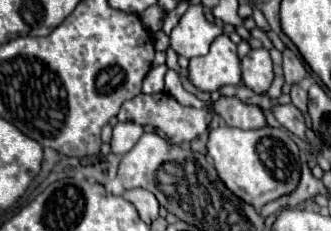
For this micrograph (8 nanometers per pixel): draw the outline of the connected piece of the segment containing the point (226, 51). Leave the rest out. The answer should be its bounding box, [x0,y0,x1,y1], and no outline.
[187,34,241,92]

